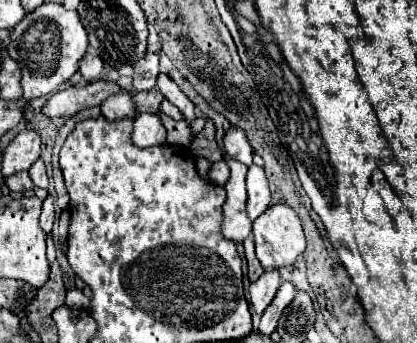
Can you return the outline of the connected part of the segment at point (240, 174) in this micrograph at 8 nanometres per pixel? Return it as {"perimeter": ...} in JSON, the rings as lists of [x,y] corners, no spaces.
{"perimeter":[[[226,154],[223,159],[231,168],[231,178],[225,184],[227,190],[227,202],[223,206],[223,224],[221,232],[227,240],[241,244],[249,234],[251,234],[251,222],[245,218],[245,202],[247,202],[247,192],[245,192],[245,176],[247,176],[247,166],[233,160]]]}

